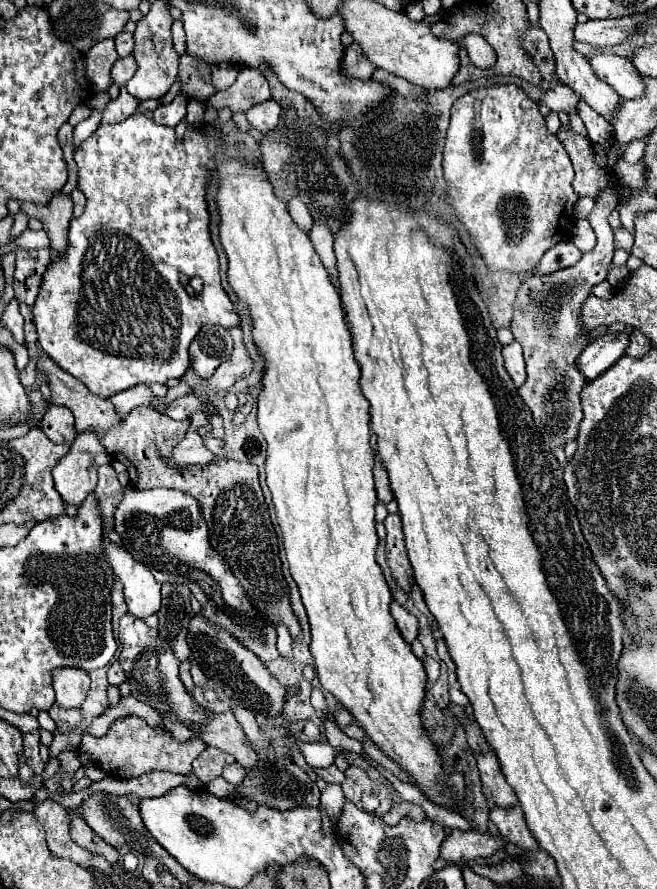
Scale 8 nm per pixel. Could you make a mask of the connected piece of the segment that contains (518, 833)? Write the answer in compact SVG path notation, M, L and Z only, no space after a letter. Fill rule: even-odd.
M518 805L508 807L508 809L500 809L494 807L490 811L490 821L494 821L494 825L498 827L500 835L518 845L520 849L528 849L528 851L538 851L538 841L536 837L532 837L532 831L526 825L526 819L522 815L522 809Z

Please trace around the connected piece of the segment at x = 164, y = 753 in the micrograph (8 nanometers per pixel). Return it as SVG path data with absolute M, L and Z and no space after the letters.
M130 715L116 719L104 737L94 735L82 735L80 747L82 753L88 753L96 767L100 767L106 775L118 777L118 779L132 779L140 777L142 773L160 769L160 771L172 771L172 773L192 773L192 761L206 749L206 743L198 737L186 739L184 743L176 741L170 731L160 731L148 727L144 719Z

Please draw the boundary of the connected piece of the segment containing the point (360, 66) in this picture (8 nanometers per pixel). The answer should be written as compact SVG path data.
M352 43L352 45L346 49L344 61L342 61L342 71L344 71L348 77L368 79L368 77L372 77L374 69L376 69L376 65L364 57L360 45Z

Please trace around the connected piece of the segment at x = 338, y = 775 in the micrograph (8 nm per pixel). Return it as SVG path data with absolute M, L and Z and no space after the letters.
M330 765L330 767L326 767L326 769L316 769L316 773L318 773L318 777L322 777L326 783L342 783L344 781L344 773L336 767L336 765Z

